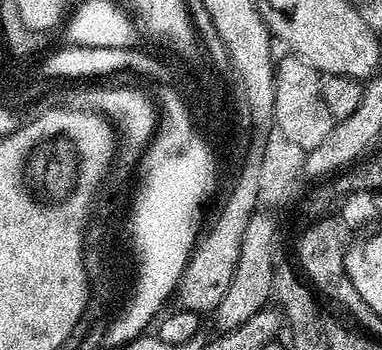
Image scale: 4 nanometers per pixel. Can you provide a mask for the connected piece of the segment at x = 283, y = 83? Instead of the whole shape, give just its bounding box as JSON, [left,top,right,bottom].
[275,55,334,151]

